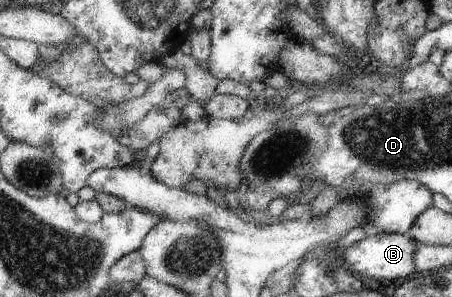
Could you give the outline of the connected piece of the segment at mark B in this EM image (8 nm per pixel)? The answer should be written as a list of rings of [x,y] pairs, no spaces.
[[[380,233],[369,236],[346,248],[344,260],[349,264],[353,273],[365,280],[369,278],[376,280],[400,280],[400,278],[408,278],[408,276],[418,272],[415,258],[418,247],[419,243],[408,233]]]

